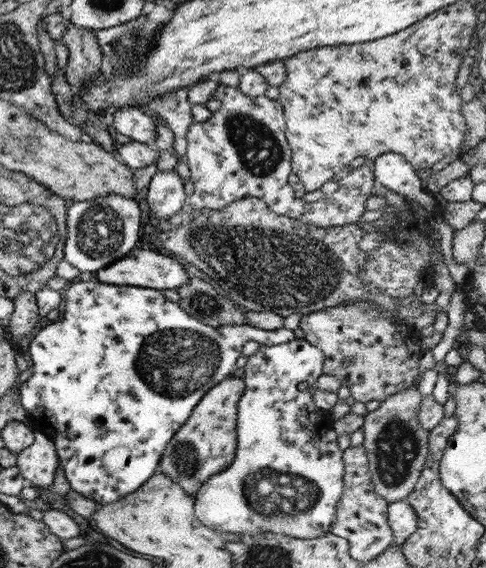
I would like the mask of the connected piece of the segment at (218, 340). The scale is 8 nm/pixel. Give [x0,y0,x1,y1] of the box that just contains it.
[19,279,296,505]

